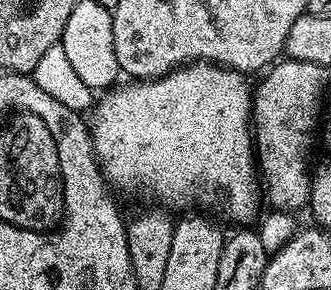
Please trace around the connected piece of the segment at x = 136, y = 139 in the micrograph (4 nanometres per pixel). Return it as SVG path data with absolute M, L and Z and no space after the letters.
M193 61L163 77L151 81L131 79L126 82L128 85L119 83L104 92L104 97L100 101L98 98L94 106L95 122L92 120L89 128L95 157L108 186L127 193L152 193L159 200L156 202L172 210L187 211L190 205L204 205L224 213L239 227L246 226L246 221L254 222L261 213L261 178L253 144L253 85L247 81L250 81L248 74L238 73L236 69L226 69L210 61Z

